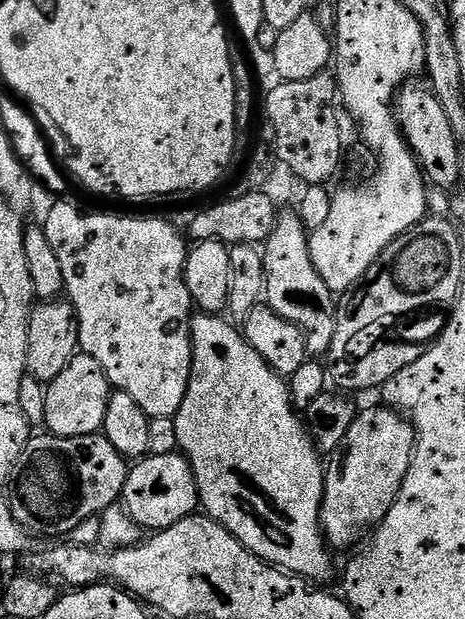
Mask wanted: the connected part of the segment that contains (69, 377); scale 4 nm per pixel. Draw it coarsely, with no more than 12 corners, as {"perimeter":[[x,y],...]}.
{"perimeter":[[78,353],[47,384],[44,427],[97,434],[110,384]]}

